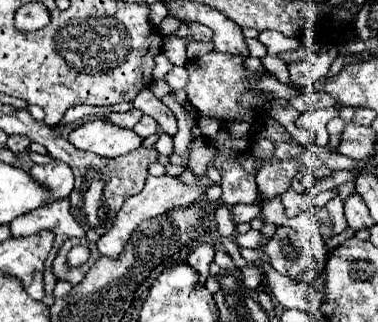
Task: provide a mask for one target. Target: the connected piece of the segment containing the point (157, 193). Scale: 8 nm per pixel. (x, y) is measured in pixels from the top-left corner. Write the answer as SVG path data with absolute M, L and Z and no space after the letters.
M150 175L150 177L146 179L146 187L144 187L138 195L126 199L126 203L122 205L122 211L118 211L118 215L116 215L116 221L114 221L112 229L110 229L106 235L102 235L100 241L96 243L100 257L116 259L118 253L124 251L126 243L130 241L130 235L138 229L138 225L140 225L142 221L152 219L152 217L158 217L158 215L168 213L168 211L174 211L174 209L178 209L178 207L188 207L194 199L198 199L198 197L200 197L202 193L206 193L206 189L210 187L210 179L198 179L198 181L200 181L200 187L196 189L196 187L184 185L178 177L170 177L170 175L152 177L152 175Z

